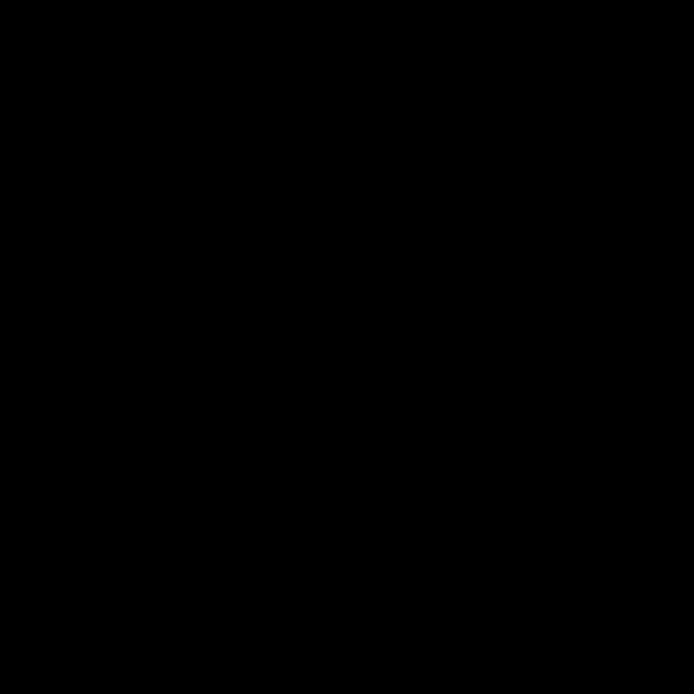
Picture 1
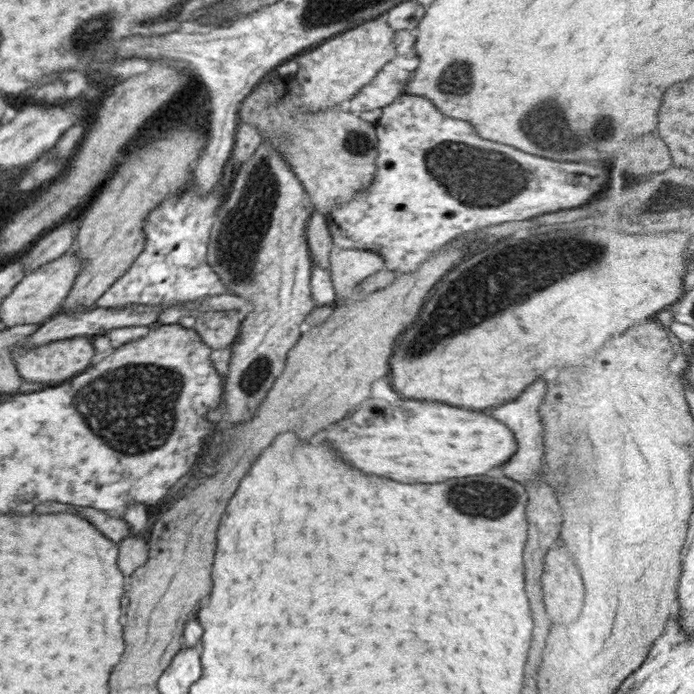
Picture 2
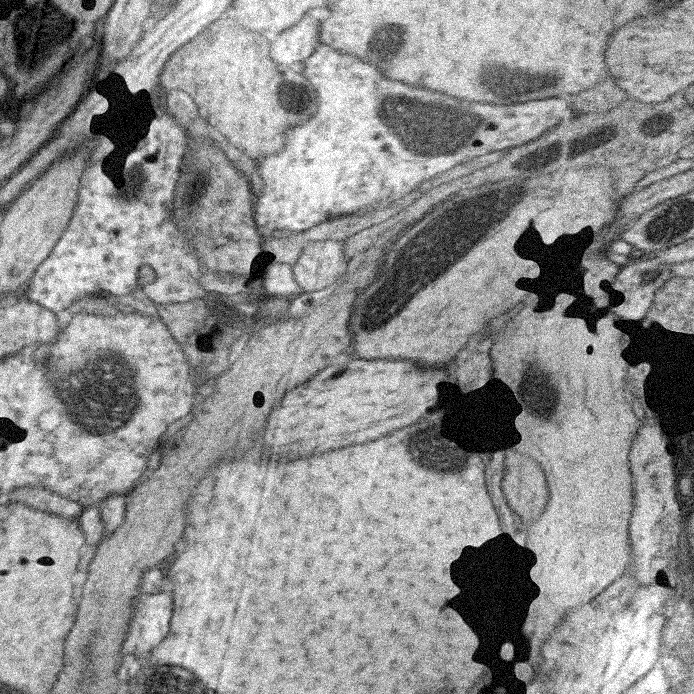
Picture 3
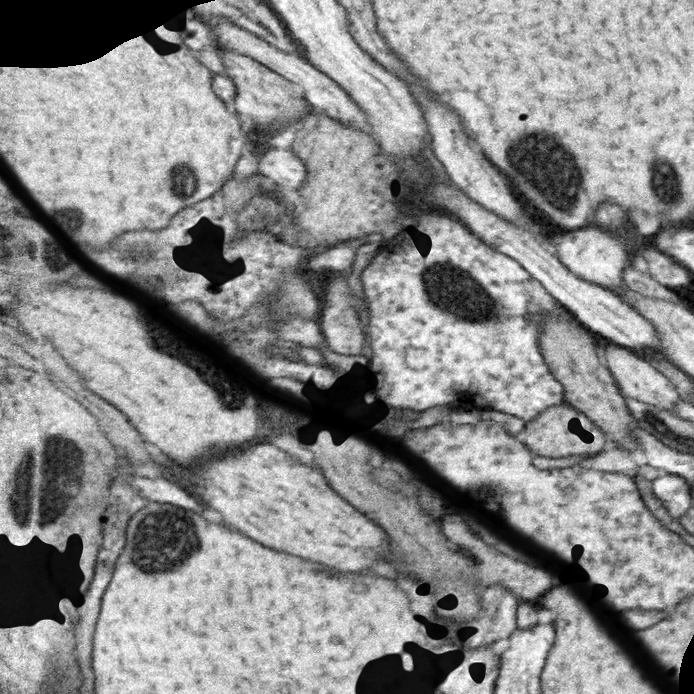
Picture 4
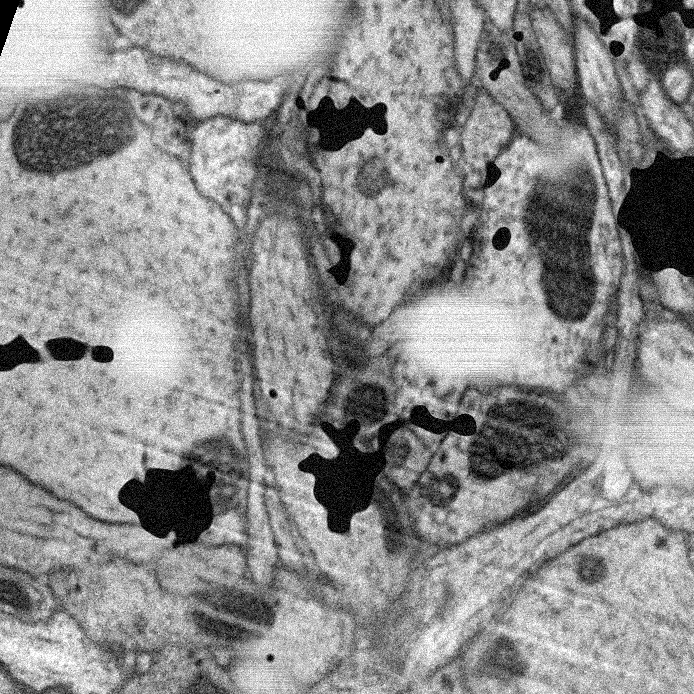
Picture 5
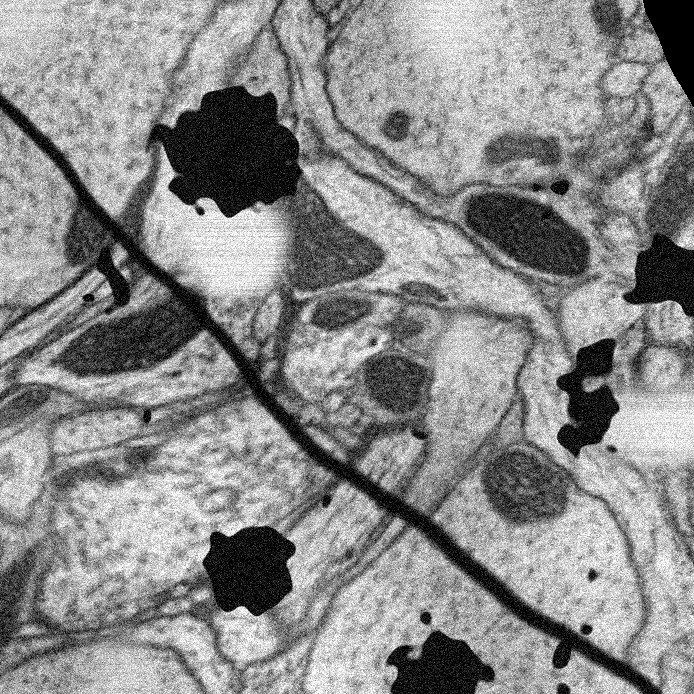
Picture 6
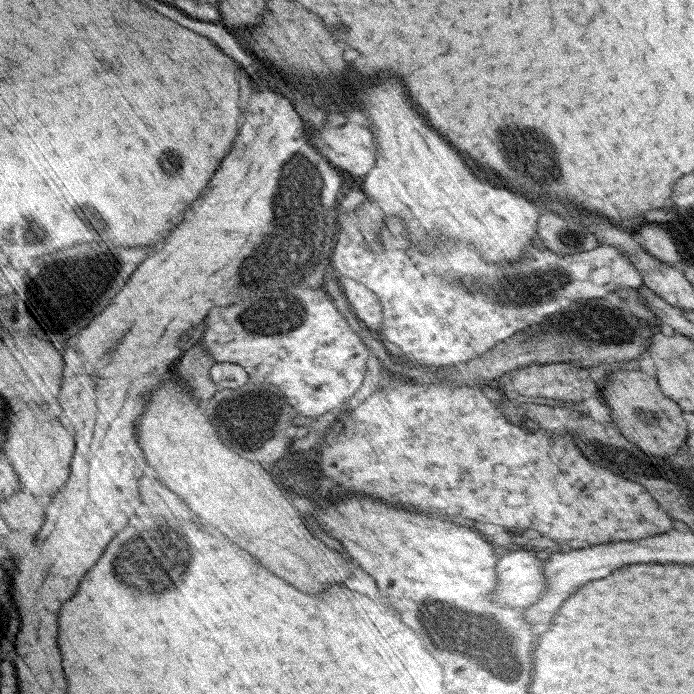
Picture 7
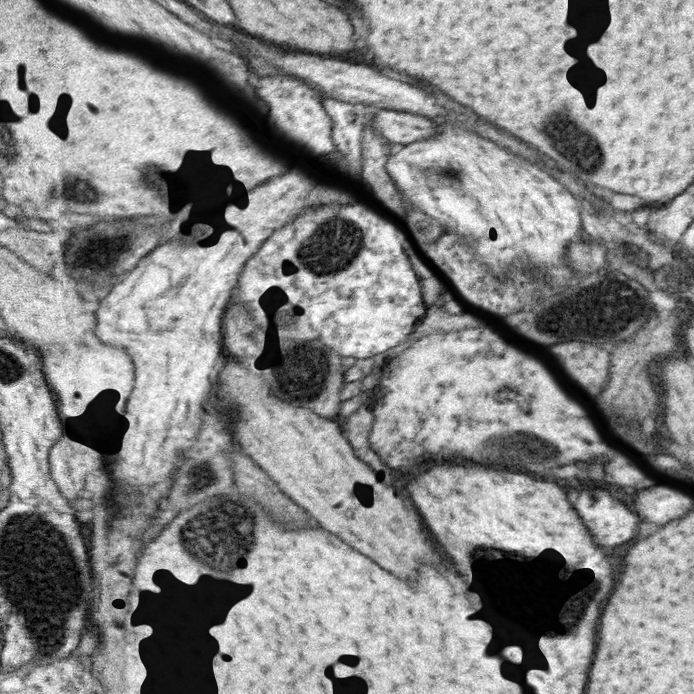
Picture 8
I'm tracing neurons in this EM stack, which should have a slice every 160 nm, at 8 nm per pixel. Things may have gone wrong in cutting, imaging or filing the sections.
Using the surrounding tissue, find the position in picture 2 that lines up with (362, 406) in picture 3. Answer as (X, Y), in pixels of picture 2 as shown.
(400, 450)

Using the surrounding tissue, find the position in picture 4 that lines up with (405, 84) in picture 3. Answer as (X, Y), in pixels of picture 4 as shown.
(168, 206)

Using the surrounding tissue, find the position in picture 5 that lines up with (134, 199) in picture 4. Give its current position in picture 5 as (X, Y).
(569, 610)

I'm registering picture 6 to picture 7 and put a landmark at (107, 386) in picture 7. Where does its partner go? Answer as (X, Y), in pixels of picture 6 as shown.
(532, 331)

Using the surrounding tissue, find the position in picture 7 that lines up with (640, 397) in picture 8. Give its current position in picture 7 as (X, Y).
(604, 422)

